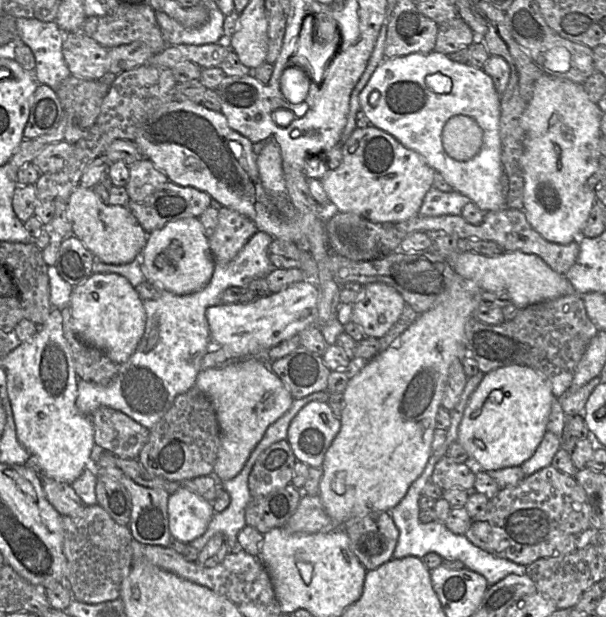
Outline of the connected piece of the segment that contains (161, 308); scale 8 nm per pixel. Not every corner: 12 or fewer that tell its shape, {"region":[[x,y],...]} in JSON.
{"region":[[257,231],[196,292],[143,300],[138,347],[111,383],[77,381],[150,431],[195,385],[212,346],[206,309],[274,269]]}

